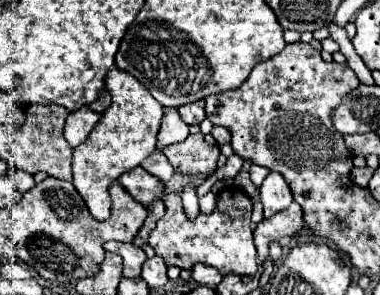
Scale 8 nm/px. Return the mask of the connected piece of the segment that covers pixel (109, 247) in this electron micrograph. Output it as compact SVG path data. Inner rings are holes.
M106 241L104 249L110 253L116 253L124 259L124 277L140 277L142 265L146 261L146 253L142 251L142 247L136 247L132 243L120 243L120 241Z

